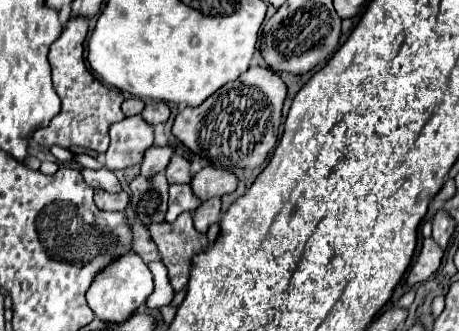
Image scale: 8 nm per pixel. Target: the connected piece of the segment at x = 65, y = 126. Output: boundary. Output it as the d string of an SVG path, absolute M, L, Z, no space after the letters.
M70 17L60 37L52 43L48 61L52 65L52 81L54 89L62 99L60 113L50 121L50 125L36 129L32 139L42 147L60 145L64 149L78 147L78 149L92 149L96 153L106 153L108 149L108 129L112 123L122 121L124 113L120 109L124 95L116 89L108 89L102 85L94 75L86 69L84 63L84 39L88 35L88 19L84 17Z

